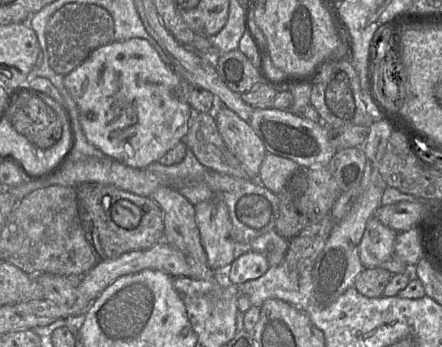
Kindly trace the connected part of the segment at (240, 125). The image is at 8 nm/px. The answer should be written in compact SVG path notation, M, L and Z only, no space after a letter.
M221 105L214 112L219 133L249 178L257 179L266 149L254 129L234 111Z

